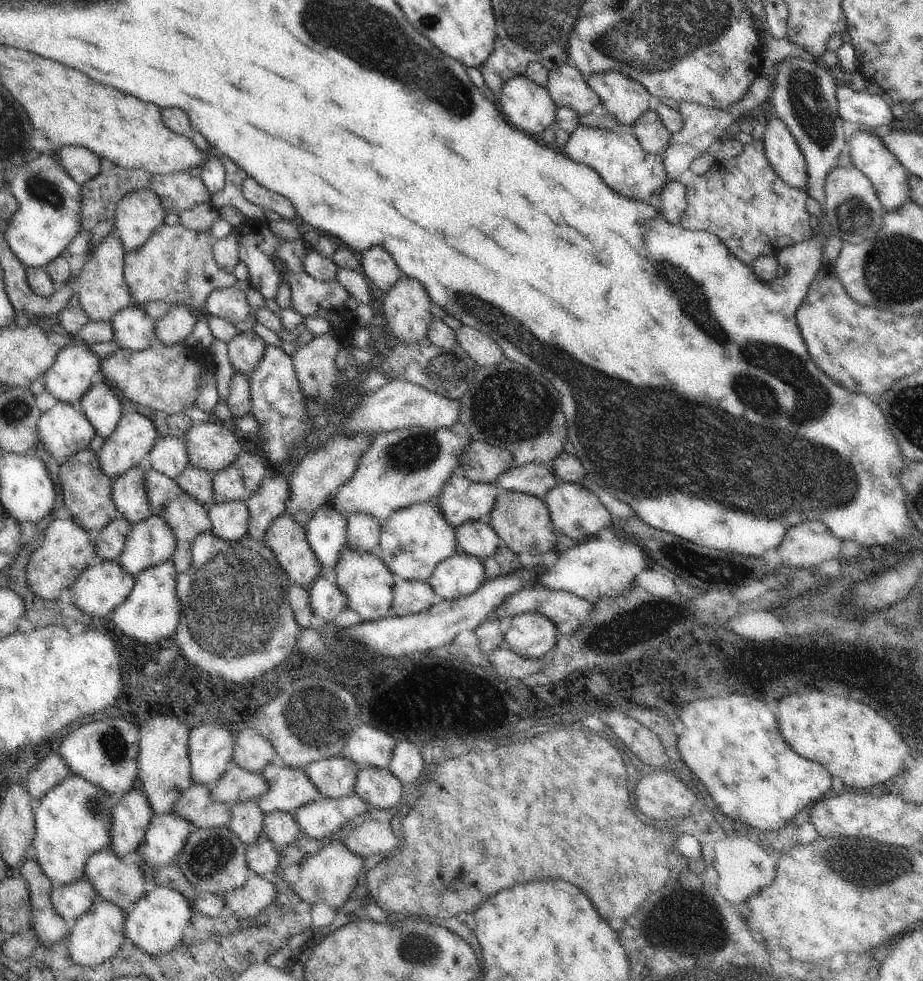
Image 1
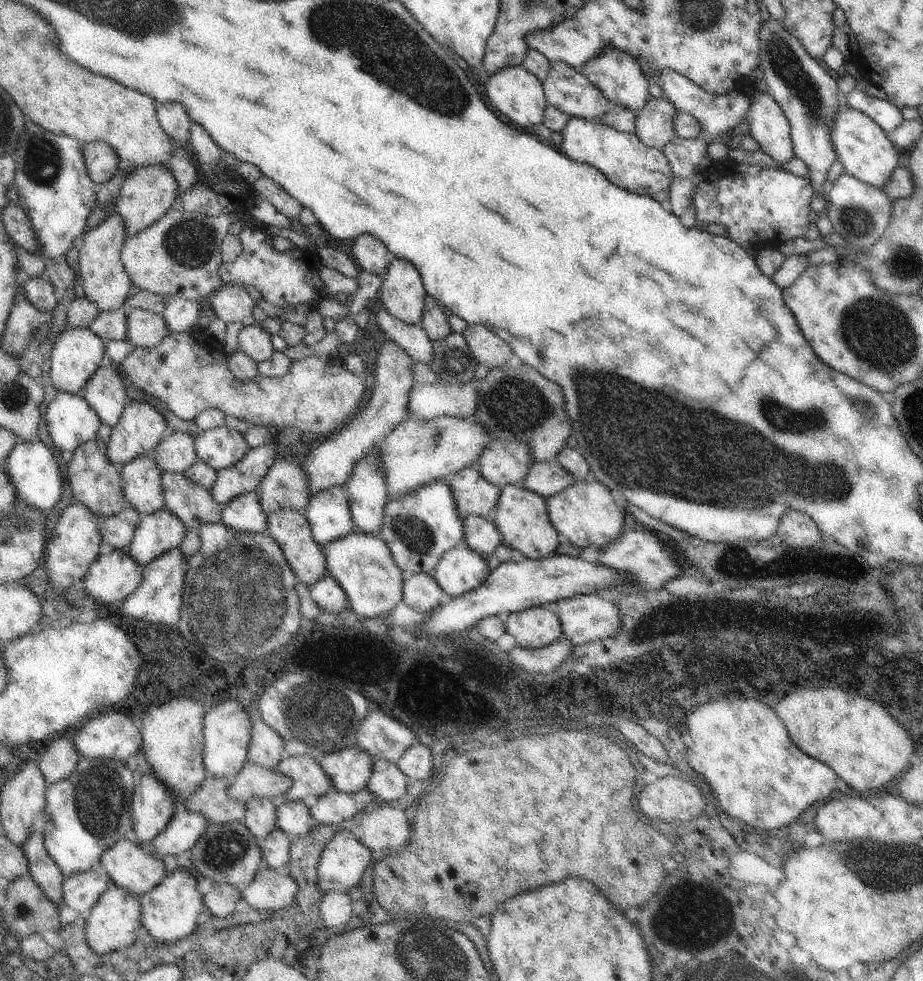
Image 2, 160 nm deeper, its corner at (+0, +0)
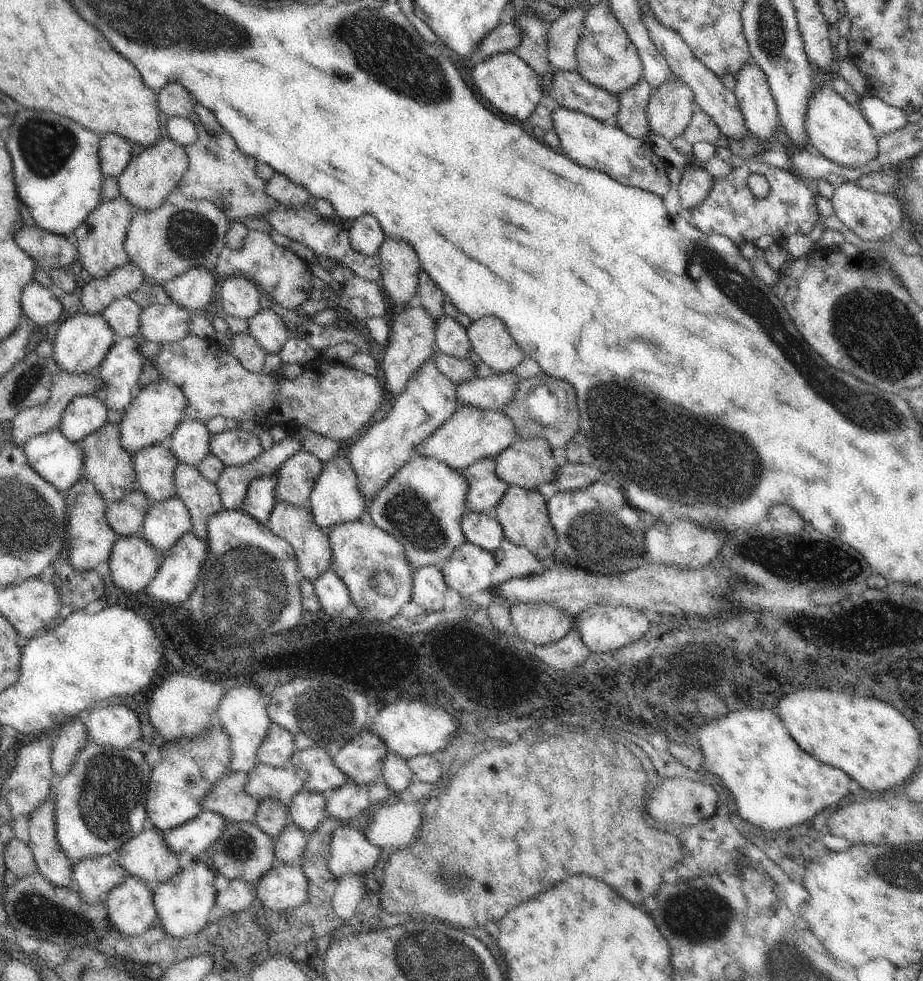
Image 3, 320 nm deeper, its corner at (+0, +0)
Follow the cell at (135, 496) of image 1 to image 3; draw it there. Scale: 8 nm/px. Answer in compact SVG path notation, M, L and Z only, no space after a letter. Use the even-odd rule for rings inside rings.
M168 442L156 443L134 455L137 472L136 488L144 491L153 502L175 495L175 470L179 460Z

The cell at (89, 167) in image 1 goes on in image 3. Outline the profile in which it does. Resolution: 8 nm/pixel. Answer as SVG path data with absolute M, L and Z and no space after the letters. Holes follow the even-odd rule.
M108 133L100 141L99 159L105 178L120 176L131 161L132 144L126 137Z

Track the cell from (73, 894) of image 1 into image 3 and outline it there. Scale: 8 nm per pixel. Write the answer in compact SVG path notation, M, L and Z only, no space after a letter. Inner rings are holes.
M113 855L91 856L79 860L72 869L72 887L80 893L84 902L98 903L128 876L125 868L120 866Z

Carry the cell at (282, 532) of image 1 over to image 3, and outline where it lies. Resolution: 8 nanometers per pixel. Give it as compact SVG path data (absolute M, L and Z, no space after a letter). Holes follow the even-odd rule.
M288 501L276 502L268 522L265 524L276 536L283 538L292 545L295 552L299 572L302 578L310 579L312 582L329 568L332 568L333 550L329 541L328 531L317 527L313 517L311 506L293 505Z

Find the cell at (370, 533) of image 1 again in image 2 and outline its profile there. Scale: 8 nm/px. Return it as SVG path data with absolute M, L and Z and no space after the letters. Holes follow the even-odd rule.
M379 445L370 454L364 455L360 460L357 460L350 478L346 482L346 486L350 491L348 502L352 520L356 526L355 530L375 534L378 534L382 524L388 495L387 472L383 467L383 456L378 453L378 450L380 450Z

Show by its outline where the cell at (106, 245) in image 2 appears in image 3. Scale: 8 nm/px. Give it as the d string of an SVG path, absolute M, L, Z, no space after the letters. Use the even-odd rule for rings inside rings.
M119 195L107 202L100 202L87 216L87 219L72 232L71 238L77 247L78 259L94 279L105 277L110 271L123 267L130 261L123 244L135 213L136 208L133 207L133 204L130 204L124 196Z

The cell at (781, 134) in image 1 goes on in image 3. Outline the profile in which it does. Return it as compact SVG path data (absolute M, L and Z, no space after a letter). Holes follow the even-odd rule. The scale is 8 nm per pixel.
M752 60L733 76L736 79L733 93L750 134L771 139L778 127L779 114L764 72Z

